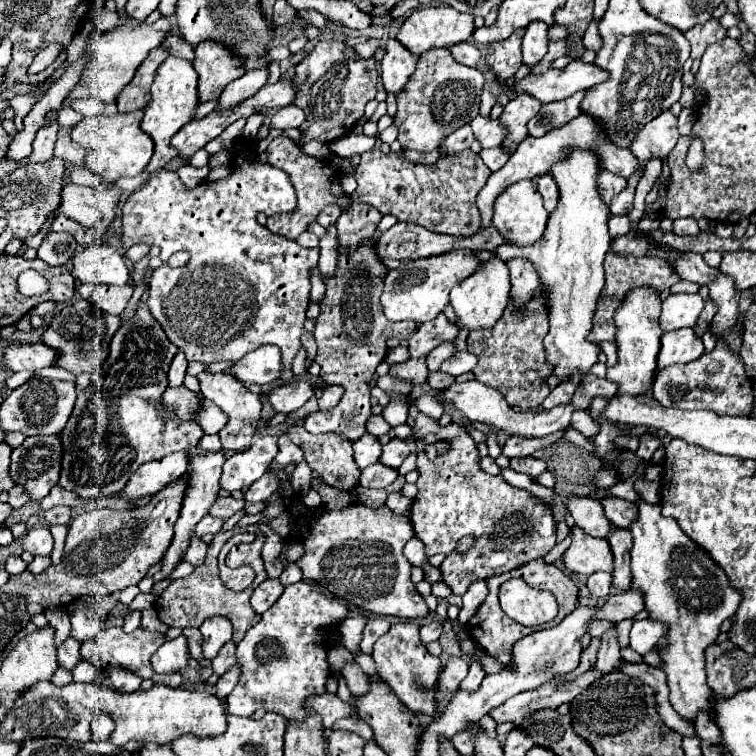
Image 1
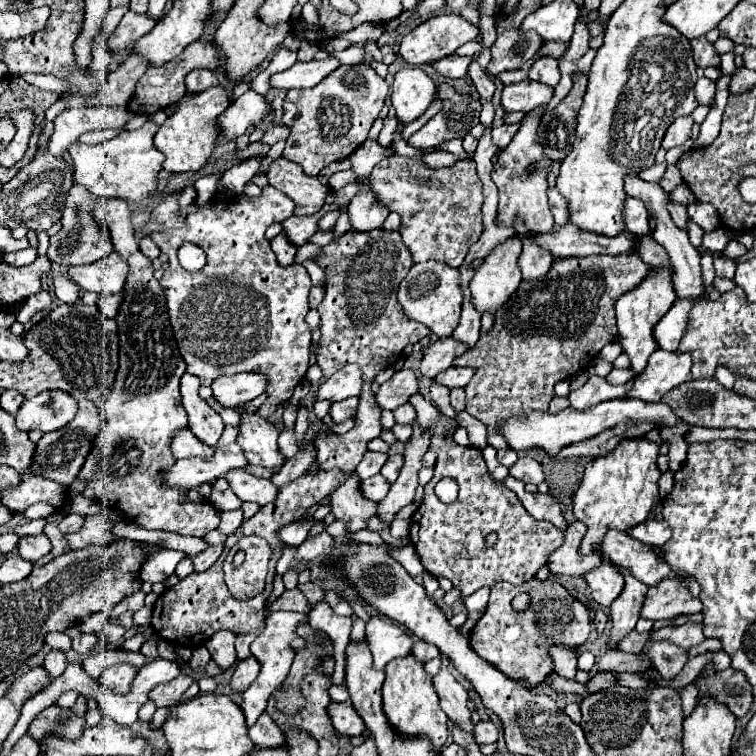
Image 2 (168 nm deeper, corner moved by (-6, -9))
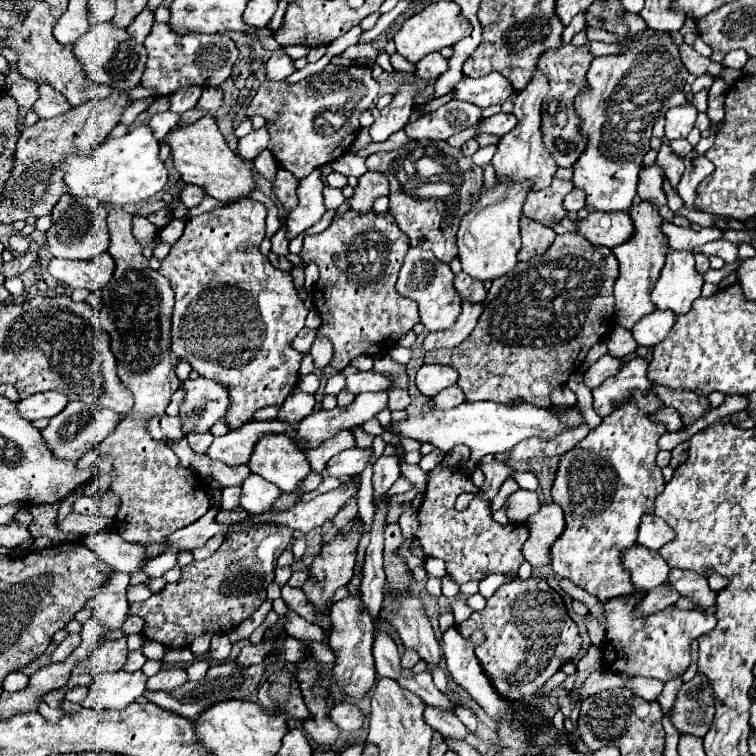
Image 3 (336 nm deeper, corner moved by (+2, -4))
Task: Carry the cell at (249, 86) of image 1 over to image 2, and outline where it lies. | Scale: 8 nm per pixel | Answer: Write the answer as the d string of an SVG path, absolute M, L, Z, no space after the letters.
M336 58L326 60L310 60L310 62L296 62L292 68L284 72L276 72L270 76L272 90L292 90L292 88L312 88L322 78L326 78L332 70L336 70L340 62Z

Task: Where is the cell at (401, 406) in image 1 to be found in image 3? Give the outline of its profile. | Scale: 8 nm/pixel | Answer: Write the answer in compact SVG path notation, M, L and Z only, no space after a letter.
M390 389L388 397L390 397L390 401L388 401L390 411L400 411L410 405L410 395L406 389Z

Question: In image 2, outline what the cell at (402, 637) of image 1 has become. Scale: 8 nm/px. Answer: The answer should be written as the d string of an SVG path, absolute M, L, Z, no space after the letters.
M414 654L394 658L390 666L384 668L386 680L382 688L382 700L384 700L384 712L390 720L390 724L408 736L428 736L438 750L444 748L448 740L448 718L446 712L440 708L440 698L434 690L432 676L424 670L424 662L416 660Z

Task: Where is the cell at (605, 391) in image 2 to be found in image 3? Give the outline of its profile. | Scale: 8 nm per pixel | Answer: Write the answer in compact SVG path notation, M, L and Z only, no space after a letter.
M606 353L606 355L602 355L602 357L586 371L584 383L586 383L590 389L594 389L594 387L602 385L610 375L616 375L622 365L624 365L622 359L612 357L610 353Z

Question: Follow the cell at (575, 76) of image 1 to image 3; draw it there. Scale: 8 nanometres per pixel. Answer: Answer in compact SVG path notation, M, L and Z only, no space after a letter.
M490 73L480 79L464 77L450 91L452 91L454 99L474 103L482 109L496 105L496 103L502 105L504 101L514 99L514 95L516 95L510 81L506 81L506 77L502 77L500 73Z

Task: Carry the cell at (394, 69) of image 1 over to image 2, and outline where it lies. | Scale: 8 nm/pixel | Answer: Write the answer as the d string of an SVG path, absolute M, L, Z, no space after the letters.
M404 66L396 72L392 84L392 106L396 116L408 124L422 116L434 98L432 78L418 66Z

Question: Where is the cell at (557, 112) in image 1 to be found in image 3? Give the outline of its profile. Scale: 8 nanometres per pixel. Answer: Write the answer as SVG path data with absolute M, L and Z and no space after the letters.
M572 43L564 45L562 49L546 51L538 59L538 69L548 77L548 83L550 83L550 91L542 101L544 145L560 167L568 167L568 169L574 167L574 161L578 161L578 157L582 155L582 149L586 147L586 137L580 131L580 117L574 109L574 99L586 87L586 73L592 59L594 55L590 53L588 45L574 47Z

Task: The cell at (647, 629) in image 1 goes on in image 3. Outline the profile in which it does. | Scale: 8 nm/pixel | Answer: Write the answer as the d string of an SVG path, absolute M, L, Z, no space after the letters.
M634 589L626 597L618 597L618 599L614 597L614 599L608 601L608 613L604 613L604 617L606 617L606 641L615 644L620 643L620 655L617 654L616 647L614 647L614 651L603 651L604 660L608 662L604 665L608 666L605 669L618 673L618 675L624 675L624 673L628 677L638 677L640 675L640 677L650 677L650 679L658 679L658 681L666 683L670 679L676 679L676 677L684 675L684 671L692 663L692 657L690 657L692 641L698 639L700 635L708 633L710 629L714 629L716 617L712 613L706 613L706 611L680 611L674 605L666 607L664 611L646 615L646 617L634 617L634 609L644 599L644 595L646 595L646 591Z

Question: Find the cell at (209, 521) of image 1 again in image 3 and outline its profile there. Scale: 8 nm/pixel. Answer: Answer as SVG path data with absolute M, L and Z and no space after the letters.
M240 485L222 489L222 509L232 511L232 509L238 507L238 505L240 505Z

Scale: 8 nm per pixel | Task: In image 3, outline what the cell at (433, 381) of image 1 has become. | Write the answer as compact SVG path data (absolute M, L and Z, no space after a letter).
M452 385L444 391L440 391L436 397L434 397L434 405L436 409L454 409L458 405L462 405L466 399L464 399L464 393L458 385Z

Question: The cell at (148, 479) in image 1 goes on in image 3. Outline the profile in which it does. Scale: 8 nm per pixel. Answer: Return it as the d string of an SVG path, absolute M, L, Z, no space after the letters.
M270 419L270 421L250 421L250 423L242 425L240 429L226 433L224 437L216 437L214 443L210 445L206 457L222 461L230 467L246 465L246 461L250 461L254 441L258 441L258 437L264 437L266 433L270 433L270 435L282 433L282 435L290 437L290 441L294 445L306 447L306 441L302 437L298 437L298 423L290 425L280 419Z

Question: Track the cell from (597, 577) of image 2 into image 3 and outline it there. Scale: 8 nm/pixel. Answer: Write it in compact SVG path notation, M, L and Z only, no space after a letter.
M650 389L648 393L630 393L628 401L624 401L608 417L604 417L602 423L592 429L570 453L562 455L556 479L552 483L552 501L558 503L564 511L566 529L550 547L550 567L556 575L574 581L578 587L582 587L602 603L612 597L632 593L634 585L630 581L630 573L626 573L626 567L622 565L620 555L630 545L636 545L640 517L644 513L654 513L654 499L664 489L664 479L660 467L656 465L656 455L660 451L658 439L662 437L662 433L666 433L666 427L656 425L650 419L654 413L658 413L658 409L664 409L664 405L662 401L658 401L654 389Z

